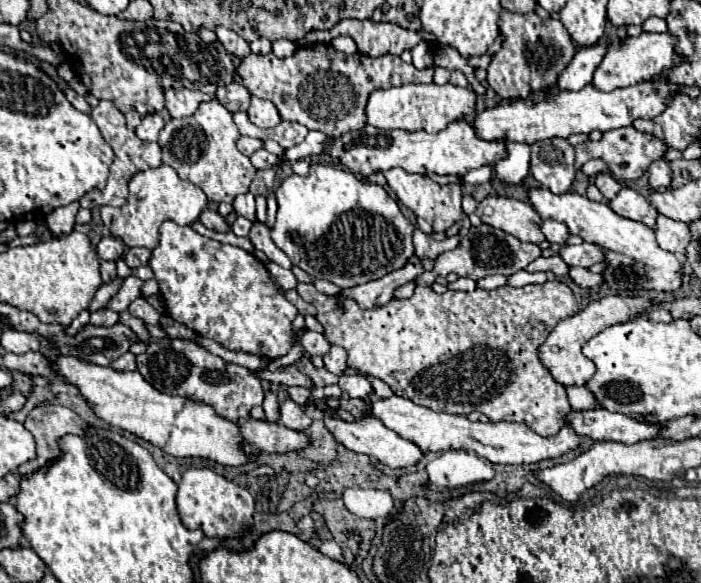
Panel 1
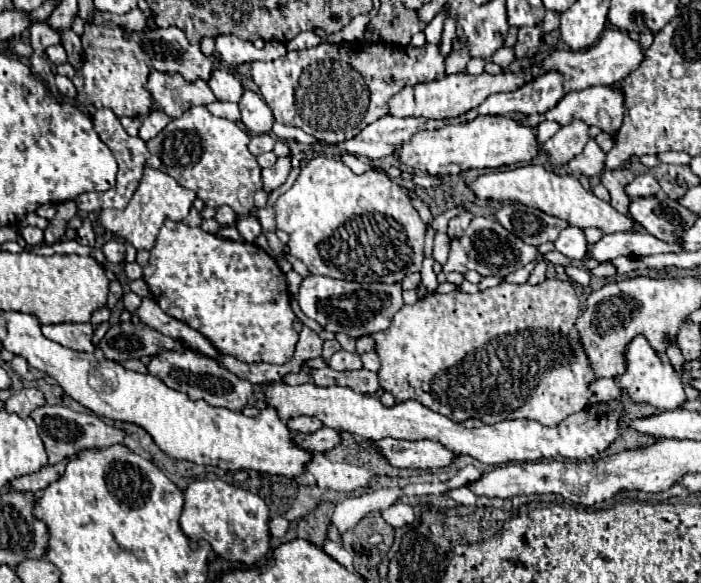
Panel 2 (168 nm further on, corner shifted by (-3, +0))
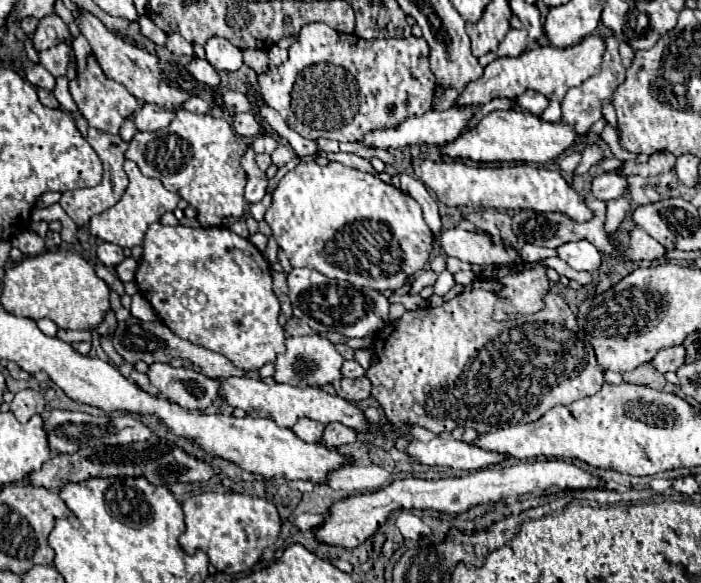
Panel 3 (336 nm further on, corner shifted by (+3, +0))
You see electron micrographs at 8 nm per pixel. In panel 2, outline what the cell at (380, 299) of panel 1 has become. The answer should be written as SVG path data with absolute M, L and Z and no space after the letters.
M326 276L304 278L300 292L298 292L298 304L300 304L302 312L308 318L316 320L324 330L344 332L352 338L360 338L366 334L386 330L390 326L390 320L394 318L394 314L404 306L400 282L396 282L396 284L372 282L370 286L362 286L358 282L334 280L334 278L326 278Z

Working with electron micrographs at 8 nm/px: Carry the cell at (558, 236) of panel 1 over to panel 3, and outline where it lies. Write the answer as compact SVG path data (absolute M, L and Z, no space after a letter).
M578 240L578 242L568 242L564 246L560 246L558 256L572 266L578 272L596 272L602 264L602 256L596 250L596 246L592 246L588 240Z

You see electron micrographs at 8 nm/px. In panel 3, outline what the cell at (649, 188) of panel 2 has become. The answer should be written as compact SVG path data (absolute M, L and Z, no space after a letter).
M604 172L592 180L590 192L594 198L614 200L614 198L620 198L622 194L628 192L628 184L626 184L624 176L618 176L614 172Z

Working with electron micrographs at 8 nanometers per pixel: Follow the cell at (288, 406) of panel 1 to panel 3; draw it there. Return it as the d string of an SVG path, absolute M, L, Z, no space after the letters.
M300 418L294 428L298 438L302 438L304 442L320 442L322 432L324 432L324 424L316 422L316 420L308 420L308 418Z

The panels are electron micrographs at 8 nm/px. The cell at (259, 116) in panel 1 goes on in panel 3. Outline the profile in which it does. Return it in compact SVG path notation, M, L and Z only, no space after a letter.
M236 114L232 118L232 126L234 126L234 132L240 134L242 138L254 138L260 132L260 126L252 114Z

